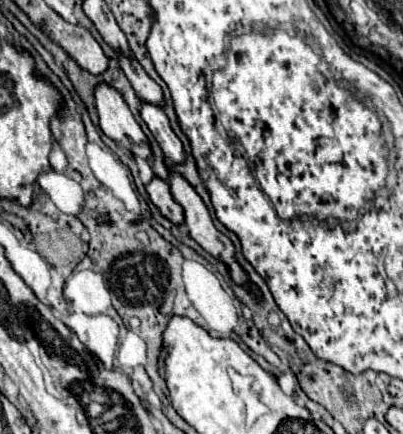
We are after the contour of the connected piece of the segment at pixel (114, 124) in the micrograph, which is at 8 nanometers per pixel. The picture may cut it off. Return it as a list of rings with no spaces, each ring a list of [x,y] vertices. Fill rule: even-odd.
[[[106,82],[96,86],[96,110],[100,116],[102,132],[112,138],[114,142],[122,144],[132,154],[142,156],[144,160],[150,158],[150,146],[146,134],[142,132],[140,124],[134,120],[128,104],[124,102],[122,94]]]

